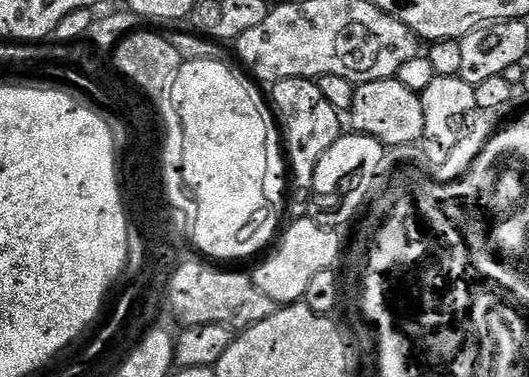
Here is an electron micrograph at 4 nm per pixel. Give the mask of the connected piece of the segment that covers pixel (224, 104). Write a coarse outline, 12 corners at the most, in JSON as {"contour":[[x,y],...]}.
{"contour":[[218,59],[168,99],[202,203],[193,246],[246,259],[279,230],[274,112]]}

